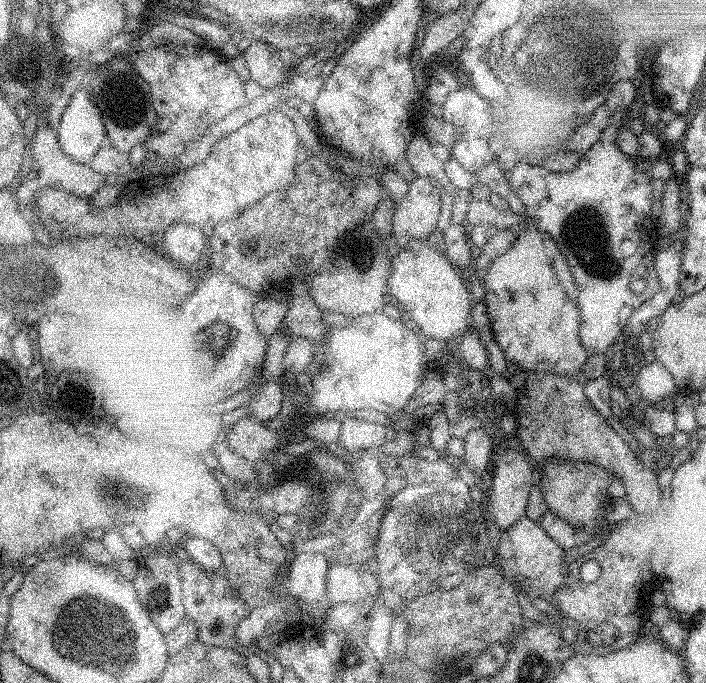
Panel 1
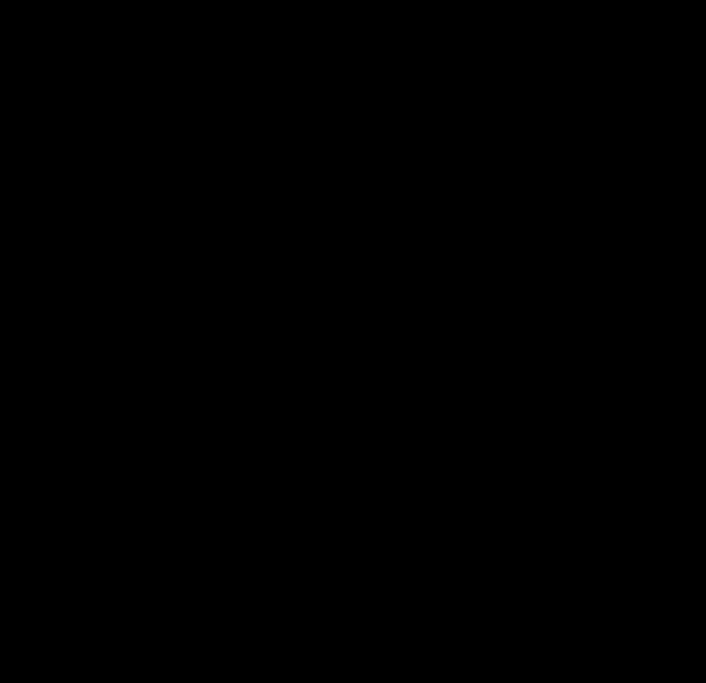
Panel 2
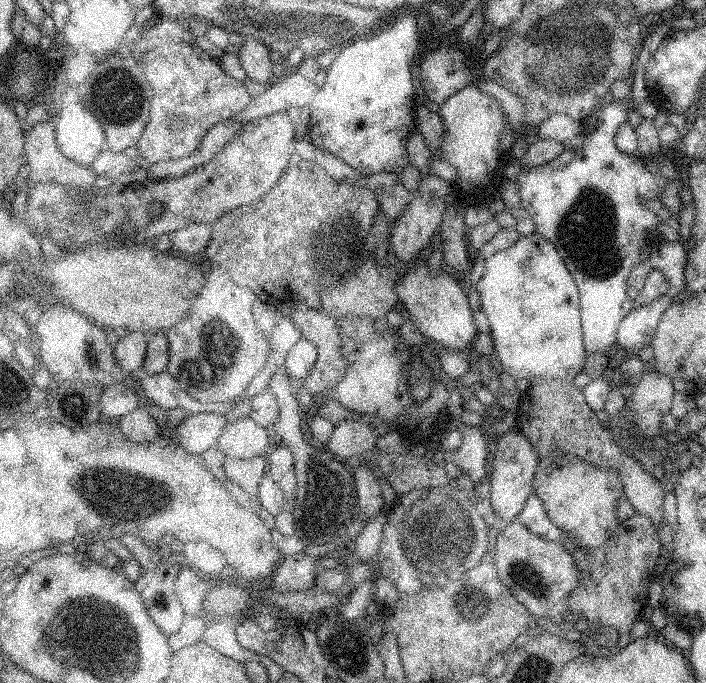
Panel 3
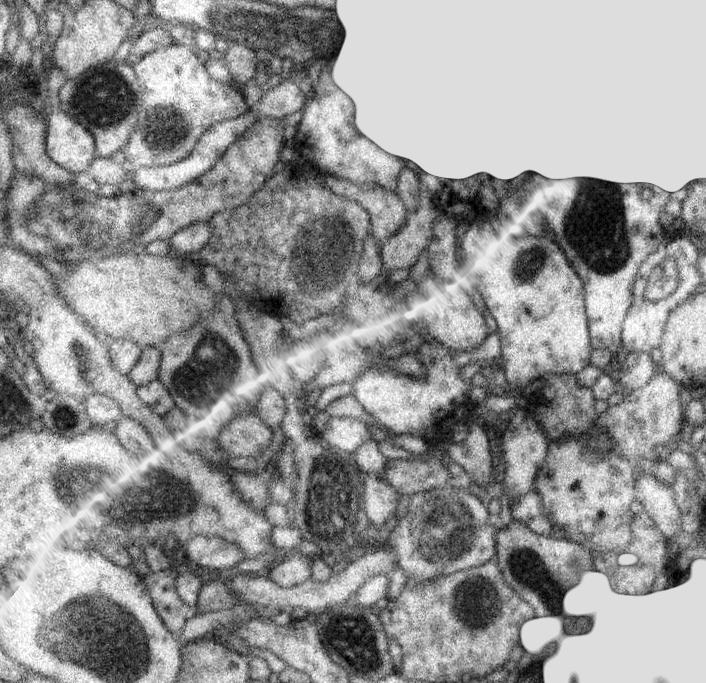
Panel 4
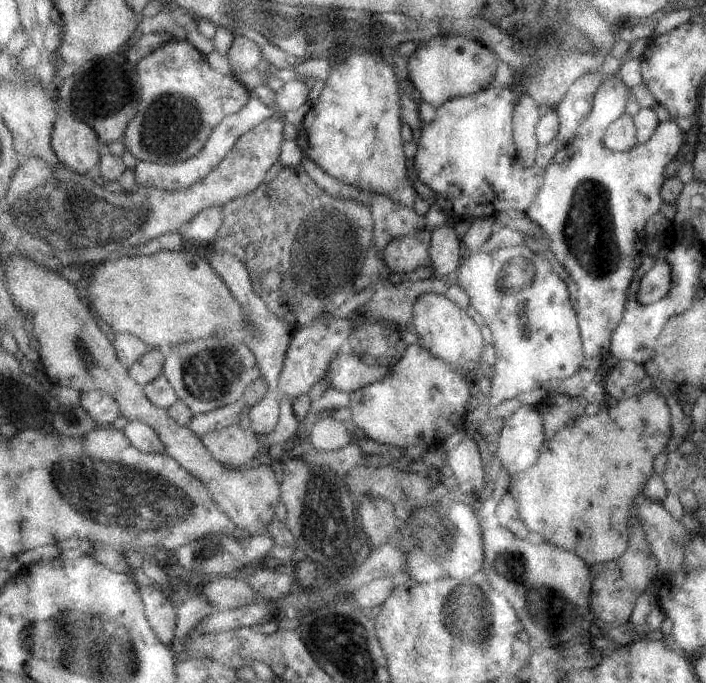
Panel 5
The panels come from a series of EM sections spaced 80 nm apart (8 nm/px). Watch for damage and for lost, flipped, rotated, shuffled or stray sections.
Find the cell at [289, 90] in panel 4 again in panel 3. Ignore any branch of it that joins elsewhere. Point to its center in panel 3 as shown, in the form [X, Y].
[293, 89]

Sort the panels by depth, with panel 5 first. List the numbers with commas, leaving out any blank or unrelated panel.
5, 4, 3, 1

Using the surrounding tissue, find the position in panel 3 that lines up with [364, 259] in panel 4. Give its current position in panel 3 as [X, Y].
[371, 254]

